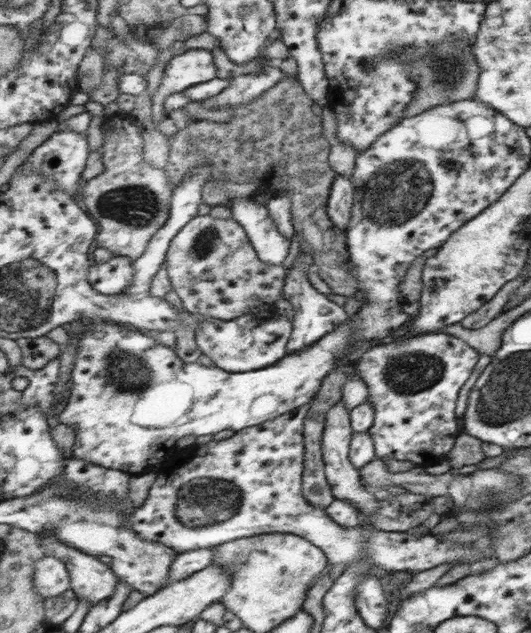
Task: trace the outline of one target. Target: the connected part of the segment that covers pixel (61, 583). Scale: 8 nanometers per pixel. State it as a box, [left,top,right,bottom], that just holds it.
[35,556,72,598]

